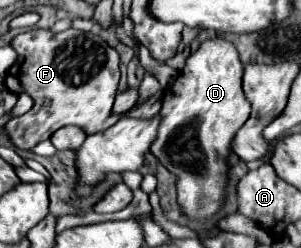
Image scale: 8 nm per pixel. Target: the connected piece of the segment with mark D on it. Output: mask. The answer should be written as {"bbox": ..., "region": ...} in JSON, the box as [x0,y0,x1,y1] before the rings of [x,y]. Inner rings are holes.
{"bbox":[149,36,251,222],"region":[[[215,36],[189,56],[187,66],[163,96],[163,120],[149,152],[177,178],[181,212],[197,222],[207,222],[225,206],[231,140],[251,114],[251,104],[241,90],[241,76],[243,64],[235,46]]]}

